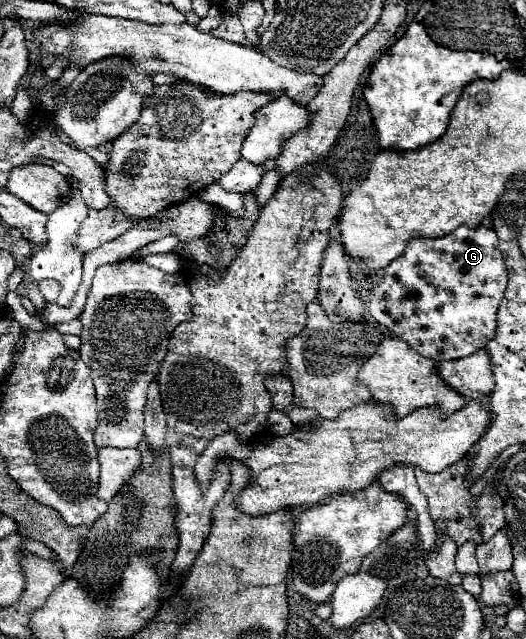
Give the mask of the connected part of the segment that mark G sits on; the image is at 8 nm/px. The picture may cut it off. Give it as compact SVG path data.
M461 225L459 229L455 229L453 233L441 237L441 239L411 239L405 253L381 271L365 273L365 271L361 271L361 265L351 265L351 279L353 279L353 283L357 285L357 291L363 297L367 323L381 327L395 337L405 339L409 343L409 347L415 349L417 353L421 353L423 357L429 357L429 359L435 359L435 361L451 361L451 359L461 359L461 357L467 357L475 351L483 349L493 339L493 333L497 331L497 309L499 309L499 303L501 303L501 297L503 297L505 285L507 285L507 269L505 269L505 261L499 253L499 241L497 241L497 235L495 235L493 229L487 229L487 227L471 229L471 227Z

